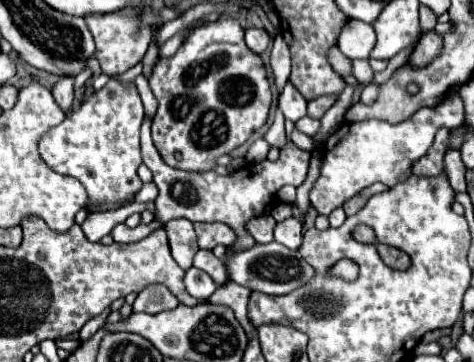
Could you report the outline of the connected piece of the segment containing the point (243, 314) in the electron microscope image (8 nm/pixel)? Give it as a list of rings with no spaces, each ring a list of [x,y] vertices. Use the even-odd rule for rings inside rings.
[[[229,280],[223,288],[217,288],[213,292],[213,296],[209,298],[209,302],[229,306],[235,312],[235,318],[241,322],[243,330],[247,330],[247,334],[253,334],[255,326],[251,324],[251,320],[247,316],[249,296],[251,296],[251,292],[247,288],[239,288],[239,284],[231,284],[231,280]]]

